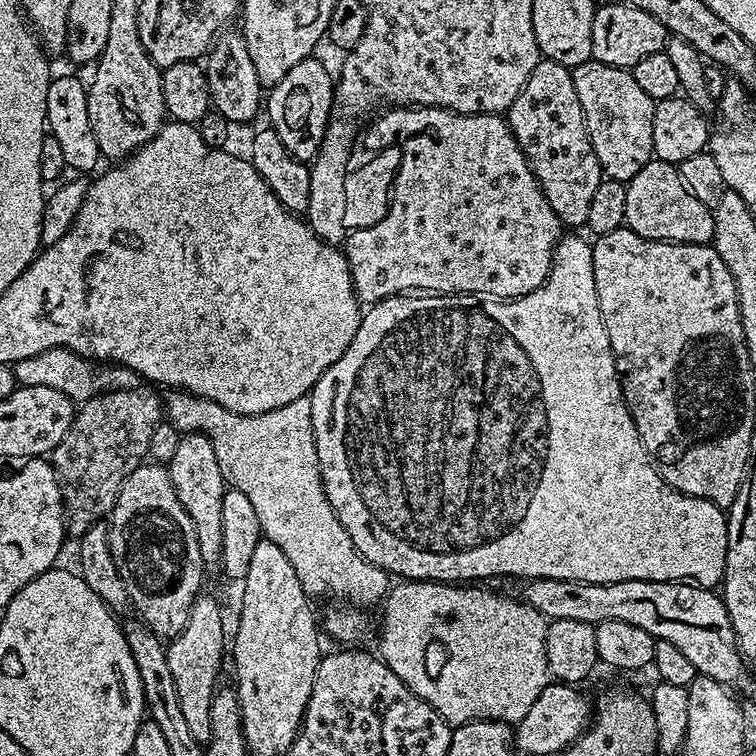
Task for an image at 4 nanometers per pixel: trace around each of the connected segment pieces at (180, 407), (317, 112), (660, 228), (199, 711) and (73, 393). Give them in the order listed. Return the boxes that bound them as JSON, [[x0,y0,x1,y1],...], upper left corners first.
[[162,390,390,606],[266,58,334,162],[624,158,714,244],[167,596,226,746],[14,348,141,402]]

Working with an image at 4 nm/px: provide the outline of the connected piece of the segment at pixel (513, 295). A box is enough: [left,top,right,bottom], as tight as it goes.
[342,106,562,306]

